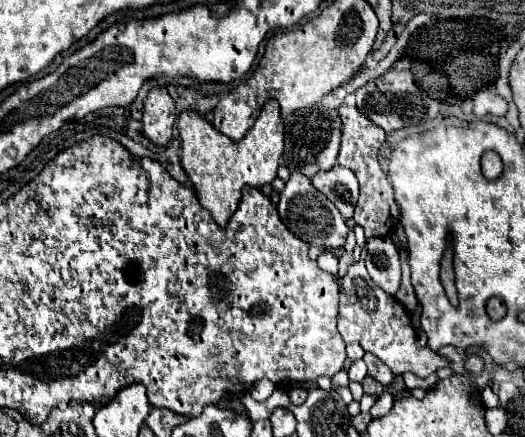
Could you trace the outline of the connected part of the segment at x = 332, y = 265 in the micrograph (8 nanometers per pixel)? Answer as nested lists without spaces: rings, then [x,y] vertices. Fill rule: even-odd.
[[[326,252],[326,254],[320,254],[318,256],[318,266],[330,274],[336,274],[338,272],[338,256],[332,254],[332,252]]]

